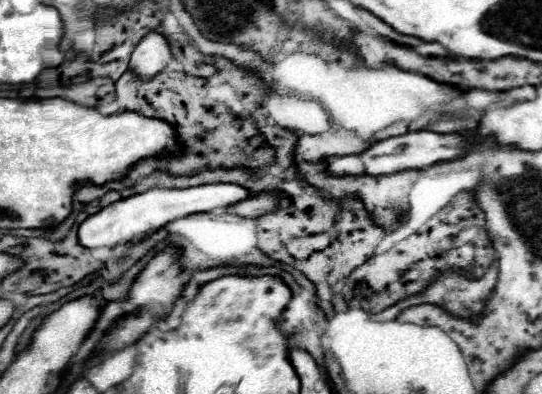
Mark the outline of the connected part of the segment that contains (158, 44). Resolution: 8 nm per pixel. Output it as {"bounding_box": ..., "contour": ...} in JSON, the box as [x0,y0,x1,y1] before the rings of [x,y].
{"bounding_box":[129,33,171,81],"contour":[[[149,33],[135,47],[129,61],[129,71],[135,73],[139,79],[149,81],[157,73],[161,73],[169,61],[171,61],[171,51],[165,37],[159,33]]]}

